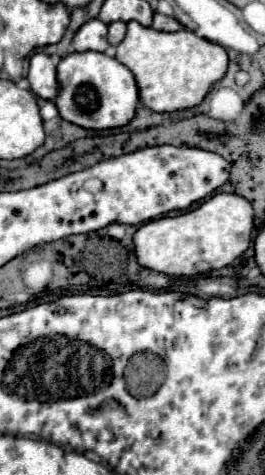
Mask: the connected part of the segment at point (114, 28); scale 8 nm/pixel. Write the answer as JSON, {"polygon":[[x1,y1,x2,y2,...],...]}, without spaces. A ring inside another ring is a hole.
{"polygon":[[125,22,109,24,109,44,117,46,125,38,125,32,127,32,127,24]]}

